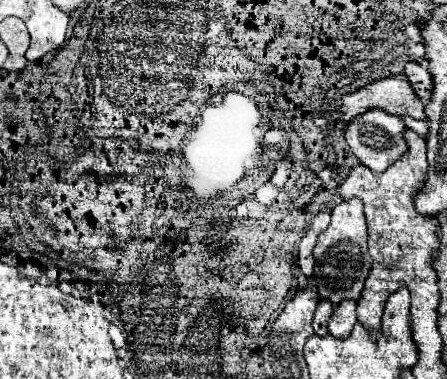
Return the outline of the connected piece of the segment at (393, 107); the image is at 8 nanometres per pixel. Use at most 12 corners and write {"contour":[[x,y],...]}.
{"contour":[[405,75],[341,99],[343,121],[367,109],[427,121]]}

